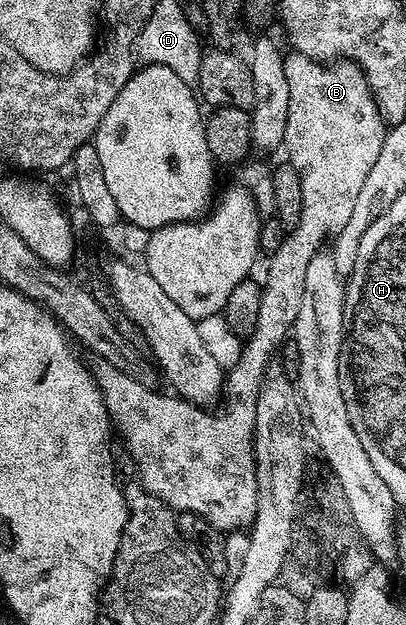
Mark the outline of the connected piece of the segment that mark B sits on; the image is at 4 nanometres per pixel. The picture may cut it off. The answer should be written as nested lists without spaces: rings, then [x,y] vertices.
[[[290,53],[286,55],[286,76],[288,77],[288,129],[284,129],[284,152],[285,158],[300,173],[300,190],[304,193],[304,209],[300,209],[300,221],[295,227],[289,228],[285,241],[276,249],[276,253],[269,256],[270,264],[266,267],[266,280],[261,280],[260,286],[262,296],[260,297],[260,318],[256,321],[256,329],[243,342],[240,361],[229,368],[228,374],[224,379],[224,391],[228,398],[225,400],[226,408],[223,411],[219,409],[207,409],[198,407],[194,403],[179,397],[177,394],[161,395],[158,389],[146,387],[140,380],[132,378],[126,371],[121,371],[116,365],[95,362],[92,367],[94,379],[98,382],[100,393],[104,397],[104,405],[110,414],[110,422],[120,434],[126,438],[126,447],[130,450],[130,455],[134,458],[134,463],[138,466],[137,482],[141,483],[142,488],[156,497],[160,497],[169,507],[173,507],[175,512],[196,513],[204,517],[216,530],[229,533],[232,531],[241,531],[249,528],[257,511],[257,465],[254,463],[254,414],[256,413],[257,397],[261,391],[261,385],[265,381],[267,368],[270,367],[272,360],[275,358],[274,350],[278,345],[285,341],[291,334],[296,313],[300,313],[300,301],[304,301],[304,275],[308,269],[308,261],[316,257],[323,250],[322,242],[333,236],[338,228],[343,227],[348,222],[348,217],[352,217],[352,208],[356,205],[356,196],[360,194],[360,188],[364,186],[364,180],[368,178],[368,173],[372,170],[372,165],[376,165],[376,157],[380,157],[380,149],[384,149],[384,137],[388,130],[388,124],[381,111],[378,110],[378,101],[374,97],[374,92],[370,90],[370,82],[366,80],[366,75],[362,72],[361,67],[353,61],[342,61],[337,65],[323,65],[316,59],[309,59],[307,55],[301,53]]]

